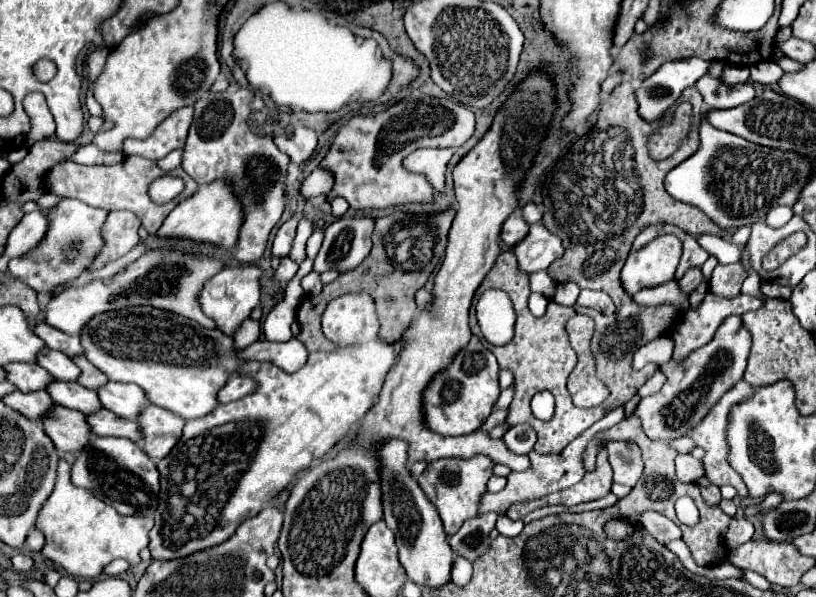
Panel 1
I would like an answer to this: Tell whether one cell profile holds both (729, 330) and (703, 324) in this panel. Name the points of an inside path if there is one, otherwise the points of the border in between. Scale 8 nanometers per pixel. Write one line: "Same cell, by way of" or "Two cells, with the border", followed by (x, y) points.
Two cells, with the border (673, 360), (682, 364), (694, 351), (697, 351), (700, 347), (705, 347), (712, 341), (718, 327), (730, 315), (742, 316)

